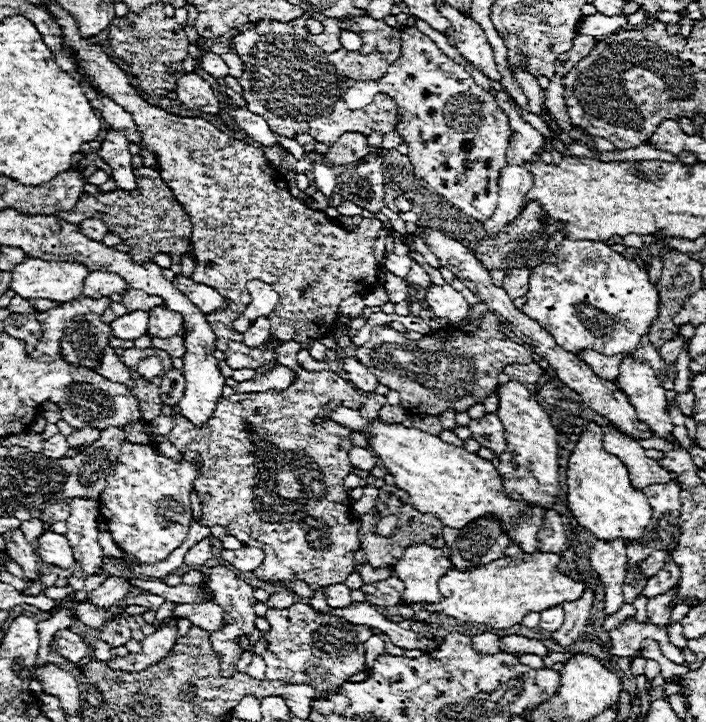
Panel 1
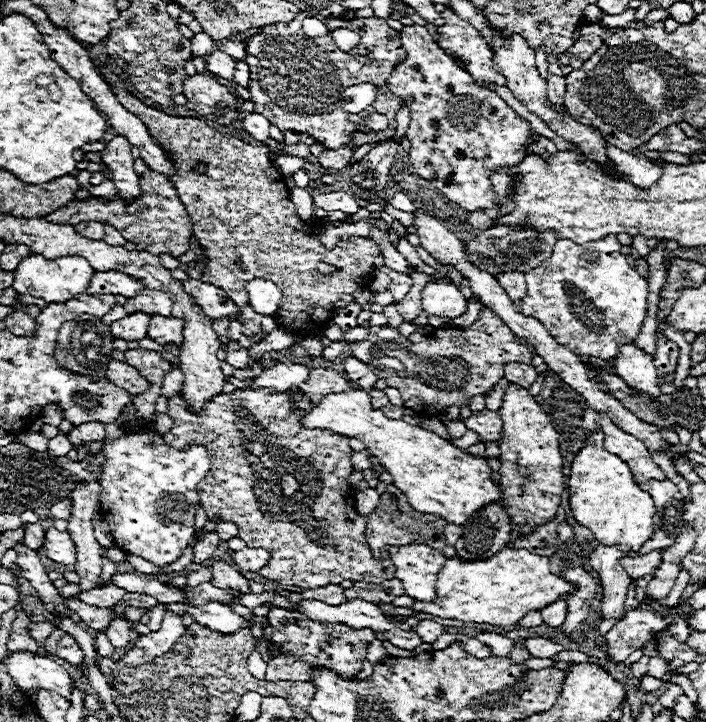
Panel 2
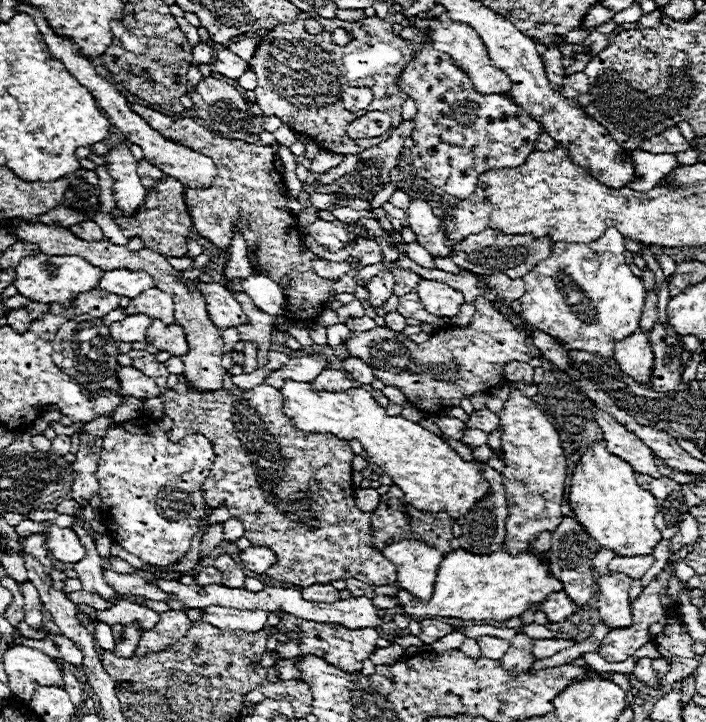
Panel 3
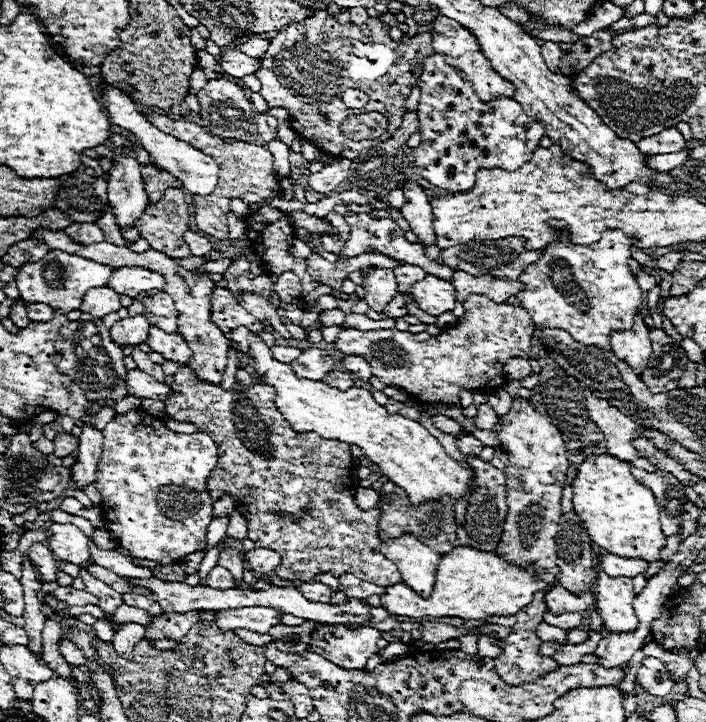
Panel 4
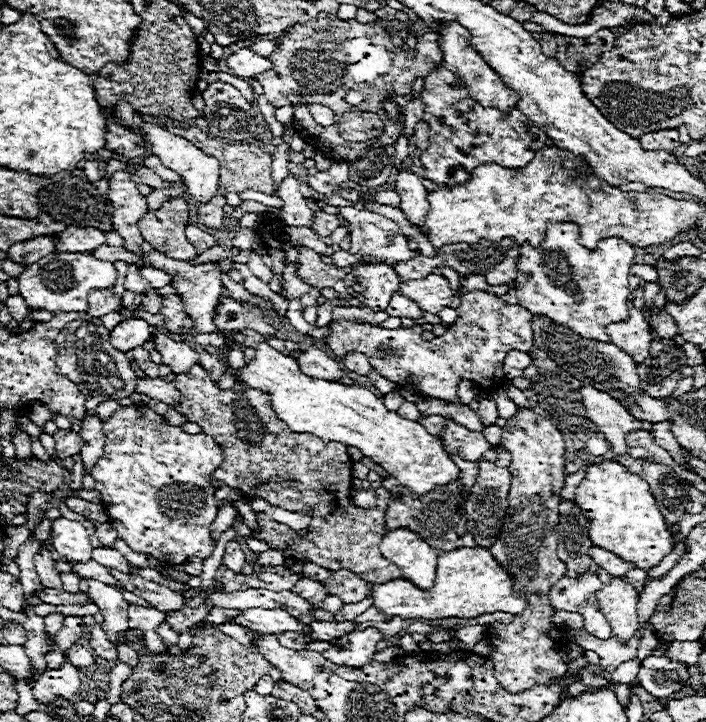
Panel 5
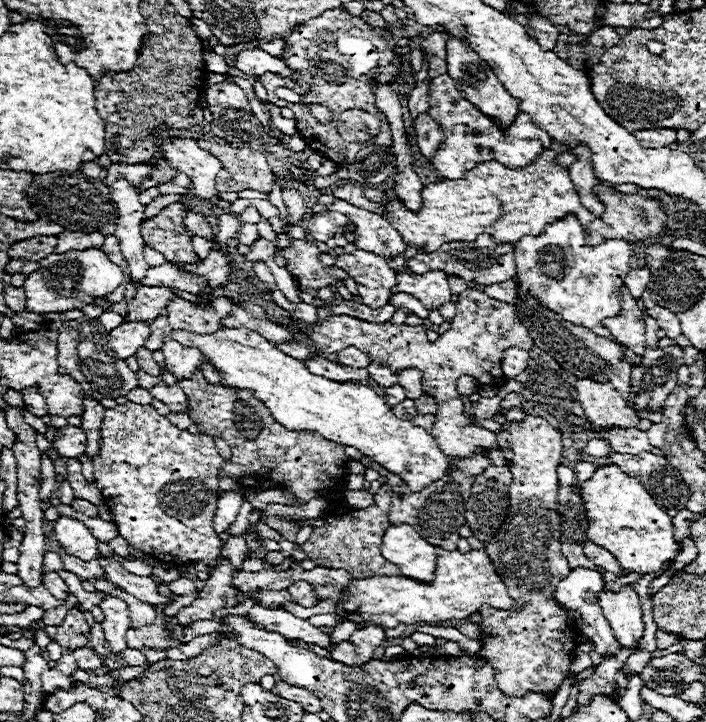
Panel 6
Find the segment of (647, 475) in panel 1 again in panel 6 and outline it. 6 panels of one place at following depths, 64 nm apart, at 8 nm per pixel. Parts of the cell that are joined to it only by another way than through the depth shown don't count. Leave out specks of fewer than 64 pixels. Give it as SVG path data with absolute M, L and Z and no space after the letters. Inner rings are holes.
M590 378L576 384L578 402L590 422L600 428L636 428L640 418L616 394L612 384L598 384Z

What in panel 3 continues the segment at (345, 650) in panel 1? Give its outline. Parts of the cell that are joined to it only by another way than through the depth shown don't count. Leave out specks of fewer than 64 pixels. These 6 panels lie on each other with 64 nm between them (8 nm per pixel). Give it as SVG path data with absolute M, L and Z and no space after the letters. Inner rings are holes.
M276 612L280 616L280 622L276 624L278 632L282 634L290 634L290 632L298 632L300 634L300 656L318 656L322 658L324 662L348 672L348 674L354 674L354 672L360 672L362 668L362 662L372 654L374 646L376 646L376 640L378 640L378 632L374 628L362 628L362 630L350 630L350 628L344 628L344 626L332 626L332 624L320 624L320 622L304 622L302 618L296 618L292 614L286 614L286 612ZM292 658L292 660L278 660L272 668L268 668L266 680L270 680L270 682L298 680L298 678L300 678L300 670L296 668L296 660L298 660L298 658Z

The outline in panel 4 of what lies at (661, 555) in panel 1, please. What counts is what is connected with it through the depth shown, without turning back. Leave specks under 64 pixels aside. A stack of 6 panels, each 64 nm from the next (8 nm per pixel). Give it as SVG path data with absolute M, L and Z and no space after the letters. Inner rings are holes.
M606 552L602 556L602 564L600 566L610 576L634 578L638 574L644 574L650 564L646 560L642 560L642 558L620 558L620 556L614 556L614 554Z

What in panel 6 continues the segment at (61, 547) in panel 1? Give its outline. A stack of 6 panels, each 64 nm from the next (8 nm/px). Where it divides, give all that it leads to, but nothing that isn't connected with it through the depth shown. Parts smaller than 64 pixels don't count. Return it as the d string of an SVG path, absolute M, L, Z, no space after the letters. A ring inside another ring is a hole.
M58 518L54 522L54 538L58 540L60 548L84 562L96 558L98 554L98 540L92 536L92 532L74 518Z

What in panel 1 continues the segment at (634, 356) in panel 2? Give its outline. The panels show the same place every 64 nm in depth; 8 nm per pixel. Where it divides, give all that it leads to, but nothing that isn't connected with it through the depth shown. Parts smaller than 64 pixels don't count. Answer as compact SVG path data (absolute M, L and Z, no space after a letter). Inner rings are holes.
M624 358L618 374L618 386L628 396L628 402L634 406L640 422L644 422L656 438L676 442L670 438L674 424L666 410L664 388L658 384L658 378L648 364Z

